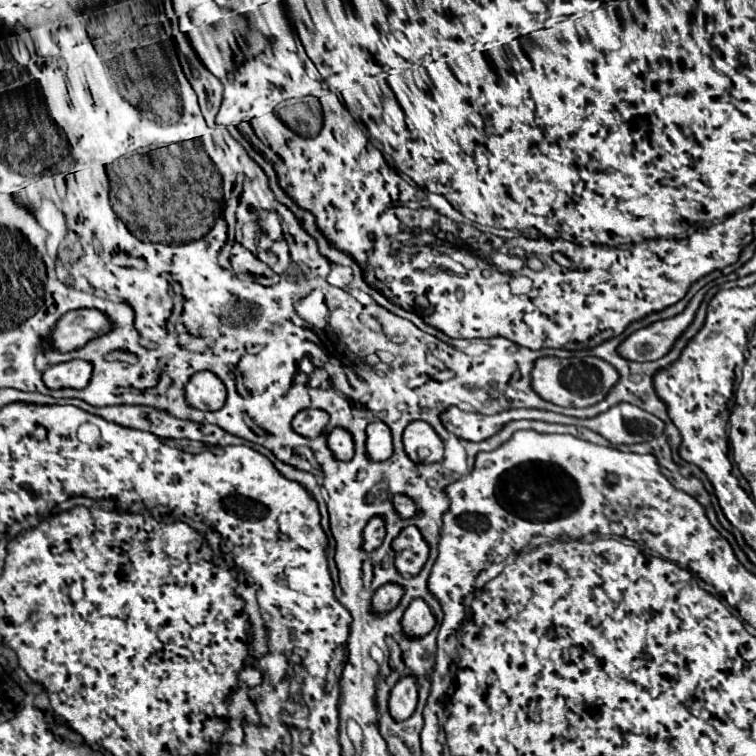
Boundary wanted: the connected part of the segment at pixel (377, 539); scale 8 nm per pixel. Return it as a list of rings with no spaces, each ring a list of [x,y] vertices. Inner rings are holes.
[[[372,517],[372,519],[368,521],[368,525],[364,527],[362,537],[364,537],[364,549],[366,549],[366,551],[376,549],[376,547],[382,543],[382,539],[386,537],[384,517]]]

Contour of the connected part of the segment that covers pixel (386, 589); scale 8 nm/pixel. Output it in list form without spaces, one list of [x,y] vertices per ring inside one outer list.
[[[398,583],[382,585],[380,589],[376,589],[376,593],[372,597],[372,607],[378,613],[386,613],[386,611],[394,609],[400,603],[402,595],[404,595],[404,587],[402,585],[398,585]]]

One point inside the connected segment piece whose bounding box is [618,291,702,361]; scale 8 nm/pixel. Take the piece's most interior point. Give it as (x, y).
(649, 344)

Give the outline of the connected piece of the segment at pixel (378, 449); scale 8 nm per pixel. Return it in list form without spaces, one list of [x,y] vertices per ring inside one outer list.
[[[374,421],[366,429],[366,453],[372,461],[384,461],[392,457],[392,433],[382,421]]]

